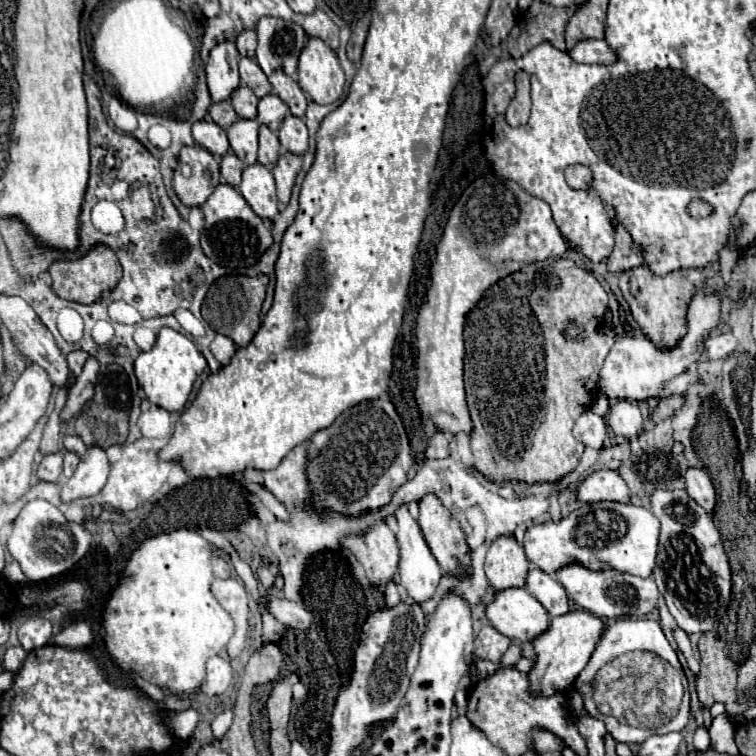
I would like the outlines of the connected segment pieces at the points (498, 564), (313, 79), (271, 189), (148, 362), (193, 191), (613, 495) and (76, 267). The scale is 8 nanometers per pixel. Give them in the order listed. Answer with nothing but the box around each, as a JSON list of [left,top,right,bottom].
[[485,536,529,592],[297,38,345,104],[239,162,277,218],[135,328,207,412],[173,146,221,206],[575,470,629,502],[49,244,121,304]]

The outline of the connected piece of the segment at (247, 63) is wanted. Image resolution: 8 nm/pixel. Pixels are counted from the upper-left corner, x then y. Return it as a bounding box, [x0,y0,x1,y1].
[239,56,271,98]

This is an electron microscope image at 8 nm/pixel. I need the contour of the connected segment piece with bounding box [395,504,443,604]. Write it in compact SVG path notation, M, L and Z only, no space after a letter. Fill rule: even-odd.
M401 504L395 512L395 518L397 518L397 542L399 542L399 584L407 590L407 594L415 600L415 602L425 602L429 600L433 594L435 594L435 588L443 576L435 556L431 554L425 538L423 538L423 532L417 524L417 520L413 518L411 510L407 504Z

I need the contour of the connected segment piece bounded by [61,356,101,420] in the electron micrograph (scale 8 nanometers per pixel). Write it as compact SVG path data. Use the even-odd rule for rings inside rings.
M89 356L85 366L83 366L83 372L77 376L77 382L75 386L71 388L69 396L67 396L67 404L63 406L61 410L61 420L69 420L73 418L73 414L77 414L81 410L81 406L93 398L93 388L95 388L95 380L97 380L97 374L99 374L99 362L95 356Z

